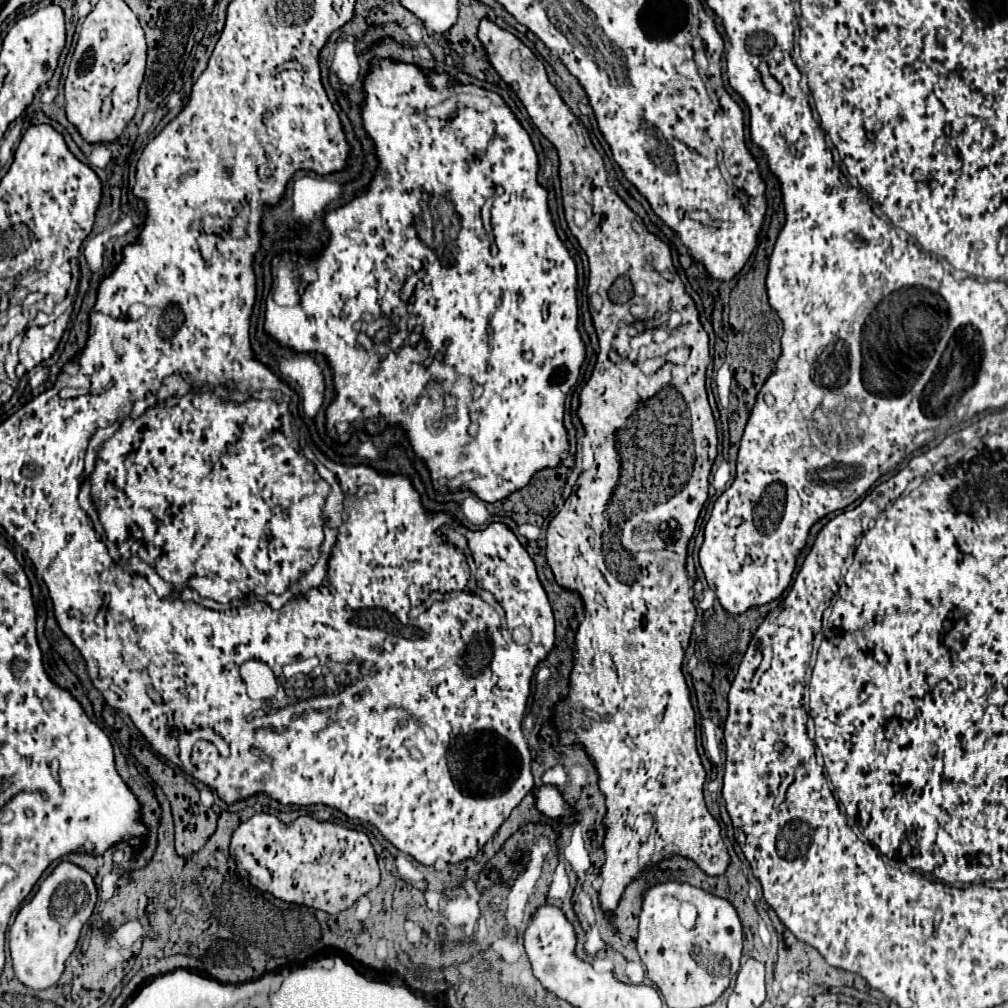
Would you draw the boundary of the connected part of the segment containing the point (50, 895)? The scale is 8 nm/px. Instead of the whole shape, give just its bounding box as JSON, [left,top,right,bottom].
[9,861,97,989]

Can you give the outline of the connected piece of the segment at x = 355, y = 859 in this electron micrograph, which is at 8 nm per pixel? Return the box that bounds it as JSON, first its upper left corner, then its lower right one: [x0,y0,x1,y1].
[231,813,379,913]

